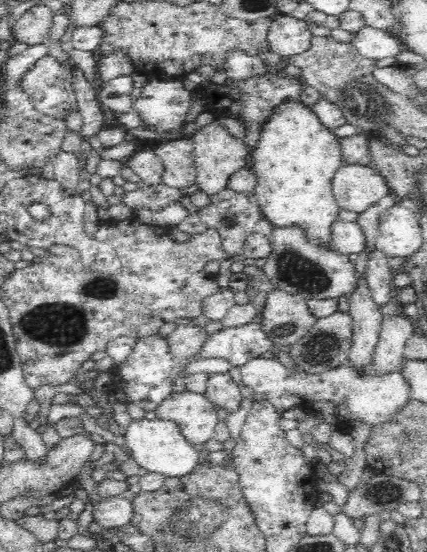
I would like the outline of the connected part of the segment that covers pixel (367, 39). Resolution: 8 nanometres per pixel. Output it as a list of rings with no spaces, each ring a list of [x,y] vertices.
[[[369,25],[356,32],[351,43],[361,56],[375,61],[389,57],[397,58],[404,49],[401,39]]]

